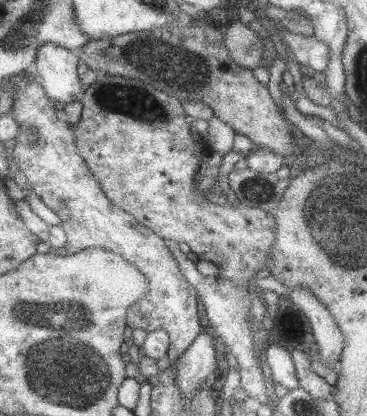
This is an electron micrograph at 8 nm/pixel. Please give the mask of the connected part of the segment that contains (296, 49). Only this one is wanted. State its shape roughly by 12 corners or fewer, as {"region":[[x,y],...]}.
{"region":[[283,31],[298,64],[324,72],[330,48],[313,35]]}

